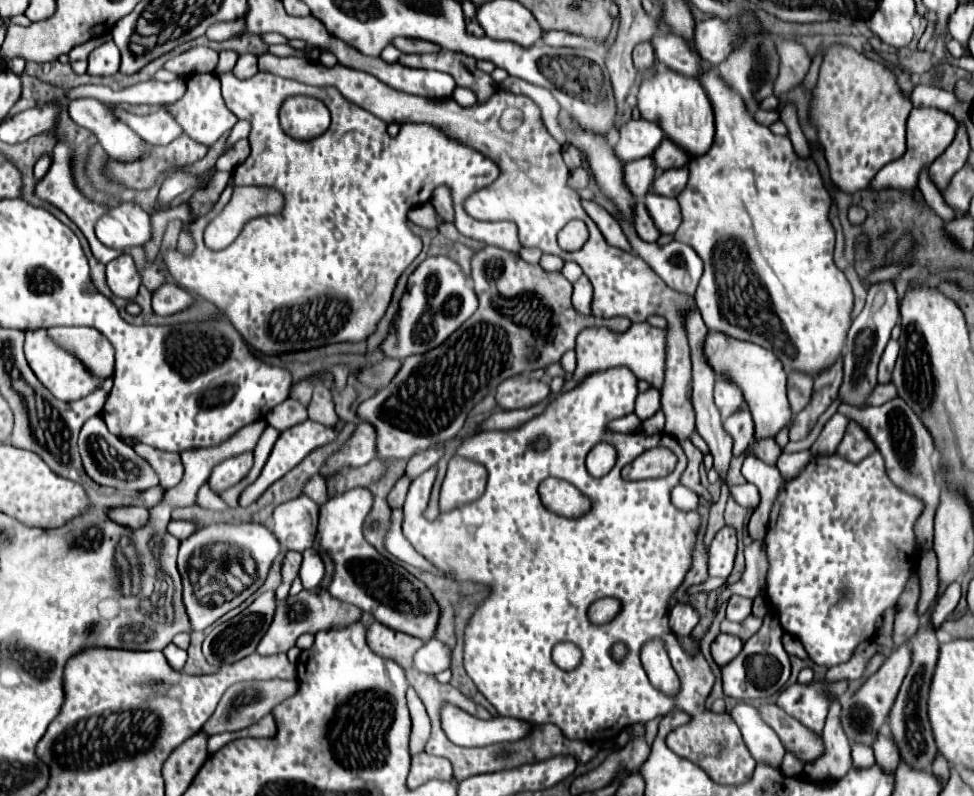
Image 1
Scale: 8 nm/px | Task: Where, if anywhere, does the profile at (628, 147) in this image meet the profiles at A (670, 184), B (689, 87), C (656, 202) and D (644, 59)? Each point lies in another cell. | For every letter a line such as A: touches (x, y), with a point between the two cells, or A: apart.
A: apart
B: touches (654, 122)
C: apart
D: apart

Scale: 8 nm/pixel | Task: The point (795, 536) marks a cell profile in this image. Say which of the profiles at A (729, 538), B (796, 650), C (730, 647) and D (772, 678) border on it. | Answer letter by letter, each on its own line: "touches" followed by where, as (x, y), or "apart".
A: apart
B: touches (798, 641)
C: apart
D: touches (777, 619)

